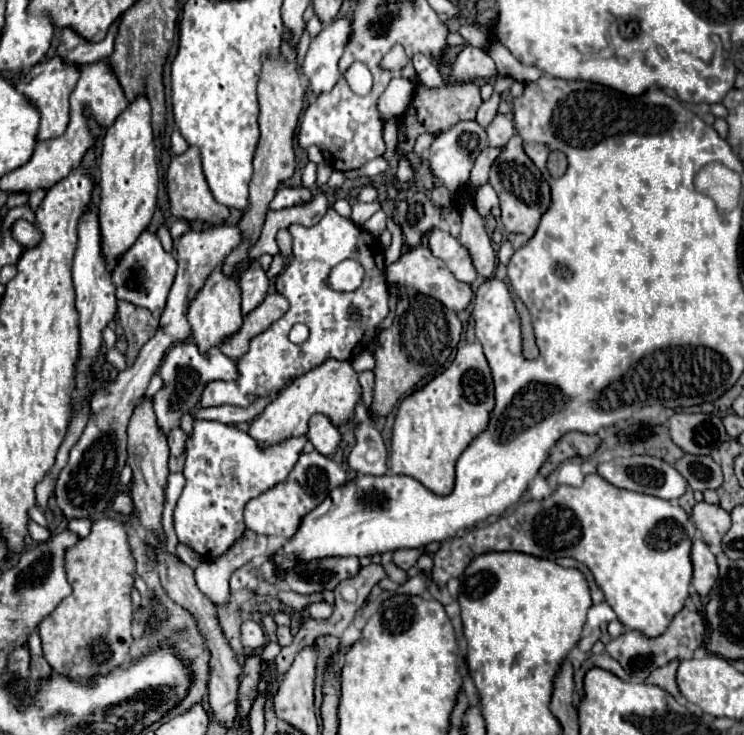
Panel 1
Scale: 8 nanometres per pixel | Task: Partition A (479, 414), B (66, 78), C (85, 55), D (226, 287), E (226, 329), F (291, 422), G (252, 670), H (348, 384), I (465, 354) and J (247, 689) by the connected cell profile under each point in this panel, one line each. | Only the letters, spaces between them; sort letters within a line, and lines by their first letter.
A I
B
C
D E
F H
G J

